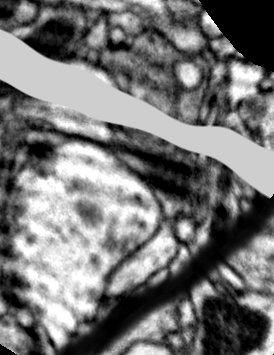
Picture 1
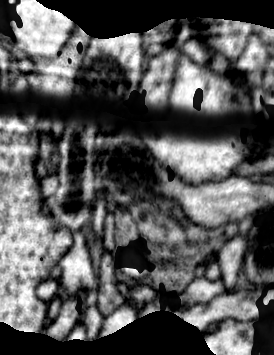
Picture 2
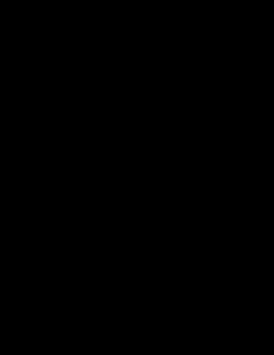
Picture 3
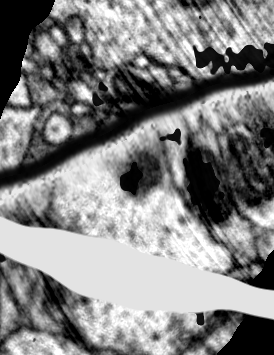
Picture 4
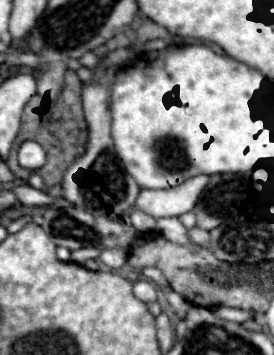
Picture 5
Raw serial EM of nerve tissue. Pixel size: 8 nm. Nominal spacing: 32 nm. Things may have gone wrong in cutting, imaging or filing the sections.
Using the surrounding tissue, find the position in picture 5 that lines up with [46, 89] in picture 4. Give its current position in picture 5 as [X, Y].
[1, 177]

